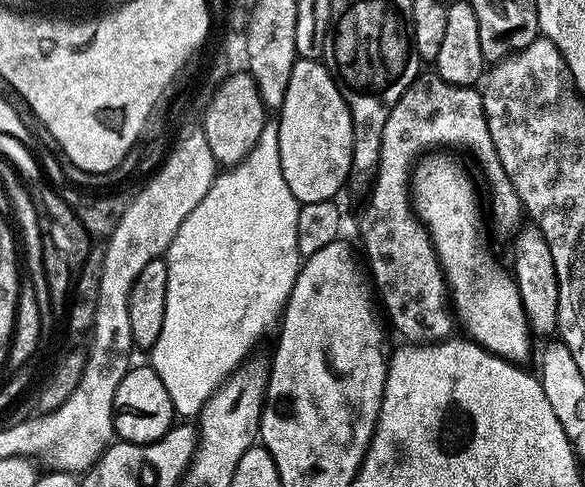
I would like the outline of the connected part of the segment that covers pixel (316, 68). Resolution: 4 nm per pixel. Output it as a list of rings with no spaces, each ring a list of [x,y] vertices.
[[[295,60],[292,78],[288,78],[288,90],[277,113],[278,145],[280,146],[280,170],[284,170],[284,182],[298,199],[299,205],[312,202],[333,201],[342,187],[347,187],[352,166],[352,118],[348,106],[338,89],[333,71],[325,68],[322,60]]]

